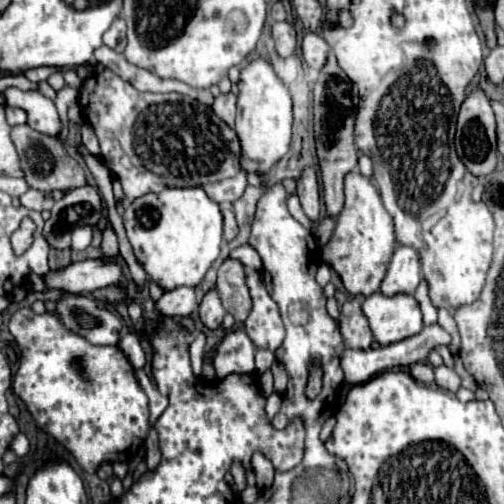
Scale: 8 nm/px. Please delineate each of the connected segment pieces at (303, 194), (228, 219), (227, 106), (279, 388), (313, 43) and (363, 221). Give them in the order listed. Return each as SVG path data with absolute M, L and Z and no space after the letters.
M306 167L298 179L298 197L302 203L304 213L312 219L318 221L318 213L320 213L320 193L318 193L318 181L316 181L316 173L312 167Z
M222 203L222 213L224 213L224 241L232 241L238 233L238 225L234 219L234 213L230 211L232 205L230 203Z
M220 93L212 105L214 113L222 117L230 127L234 127L234 117L236 117L236 95L234 93Z
M276 359L274 361L274 365L272 365L272 375L274 375L274 391L278 393L278 395L282 395L284 391L286 391L286 381L288 381L288 377L286 377L286 371L282 369L282 363Z
M306 33L304 41L302 41L302 53L304 53L304 61L312 69L320 71L328 61L330 45L324 41L324 37L320 33Z
M350 173L344 181L344 191L346 203L336 219L332 239L322 247L322 259L340 275L350 295L368 297L380 289L386 267L394 253L394 223L384 209L372 179L366 179L360 173Z

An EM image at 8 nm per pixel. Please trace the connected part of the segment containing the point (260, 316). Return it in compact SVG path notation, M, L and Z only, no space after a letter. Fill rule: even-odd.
M246 269L244 273L246 273L246 285L250 289L252 303L254 303L248 319L244 321L246 333L256 349L276 351L284 341L284 325L280 319L278 305L266 291L258 271Z

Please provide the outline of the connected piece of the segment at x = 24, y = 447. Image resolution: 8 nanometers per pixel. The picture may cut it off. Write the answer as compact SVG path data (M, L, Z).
M18 433L18 435L12 439L10 449L12 449L12 451L18 455L18 457L24 457L24 455L28 453L28 449L30 449L30 441L26 439L26 435Z

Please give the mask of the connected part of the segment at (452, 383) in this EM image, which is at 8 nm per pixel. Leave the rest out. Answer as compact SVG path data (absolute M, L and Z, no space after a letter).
M440 365L440 367L434 367L434 381L438 387L450 391L450 393L456 393L458 387L460 387L460 377L456 375L454 369L446 367L446 365Z

